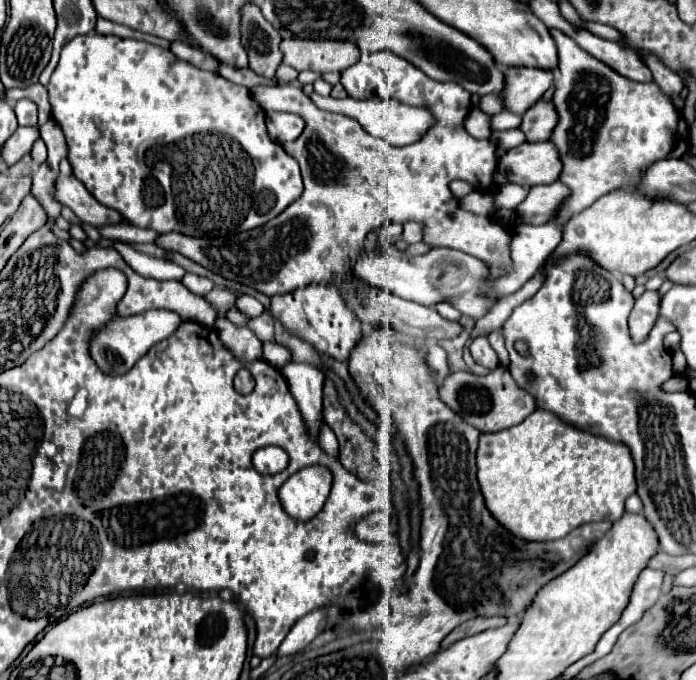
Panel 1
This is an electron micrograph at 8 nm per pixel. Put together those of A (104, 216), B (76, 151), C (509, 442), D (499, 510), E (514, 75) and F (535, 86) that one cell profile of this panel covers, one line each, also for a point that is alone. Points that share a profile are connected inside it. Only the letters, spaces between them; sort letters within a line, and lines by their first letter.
A
B
C D
E F

